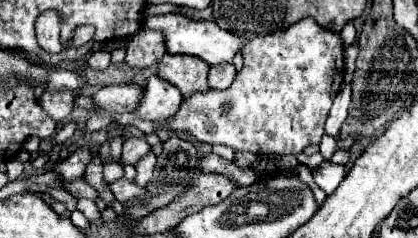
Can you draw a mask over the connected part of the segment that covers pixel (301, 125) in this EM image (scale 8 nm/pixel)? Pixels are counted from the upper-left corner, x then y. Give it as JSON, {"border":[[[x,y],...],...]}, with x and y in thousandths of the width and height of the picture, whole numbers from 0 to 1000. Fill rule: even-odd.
{"border":[[[725,76],[691,109],[677,134],[658,134],[629,160],[605,160],[581,202],[581,286],[562,319],[562,345],[543,378],[495,378],[467,387],[447,403],[428,462],[385,504],[385,513],[347,513],[313,496],[299,479],[289,521],[318,521],[337,555],[376,555],[376,546],[419,546],[447,555],[467,571],[476,597],[495,605],[533,605],[557,622],[562,639],[605,639],[615,655],[687,655],[687,647],[720,647],[739,605],[763,605],[768,571],[778,563],[778,504],[787,487],[792,437],[801,395],[821,353],[825,303],[825,235],[821,235],[821,168],[811,134],[763,109],[754,84]]]}

